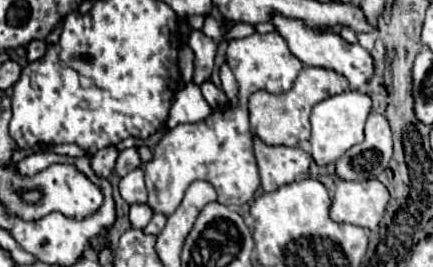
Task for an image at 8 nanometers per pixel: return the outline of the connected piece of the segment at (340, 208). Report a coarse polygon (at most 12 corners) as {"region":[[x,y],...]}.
{"region":[[336,180],[334,222],[376,228],[388,204],[378,180]]}

